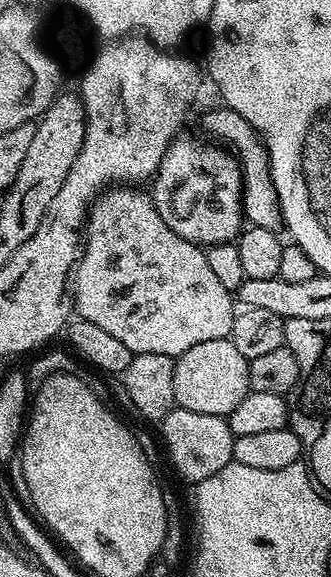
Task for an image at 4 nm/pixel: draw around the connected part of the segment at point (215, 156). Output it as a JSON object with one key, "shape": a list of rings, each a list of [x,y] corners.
{"shape":[[[187,132],[172,139],[162,156],[162,164],[156,170],[150,186],[152,203],[158,208],[158,216],[166,220],[168,229],[173,230],[182,240],[195,246],[207,248],[219,242],[233,241],[241,233],[245,221],[243,210],[243,176],[234,153],[227,149],[211,146],[200,138],[191,138]]]}

